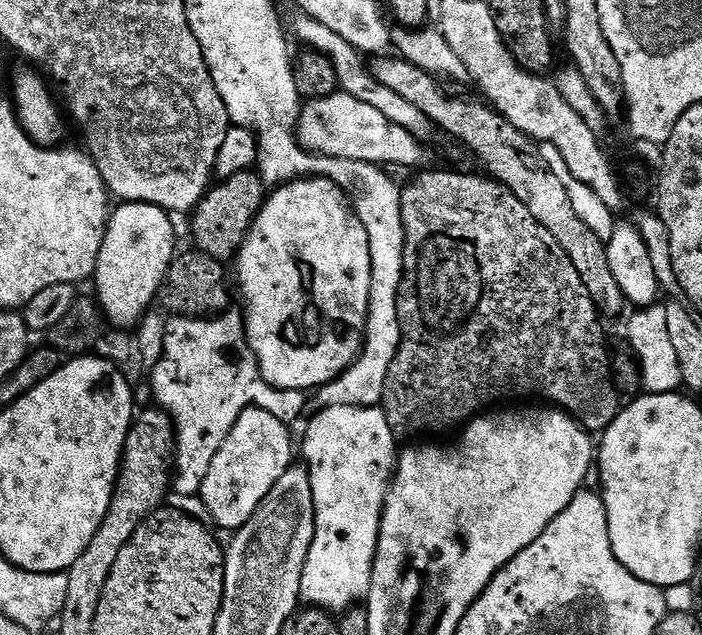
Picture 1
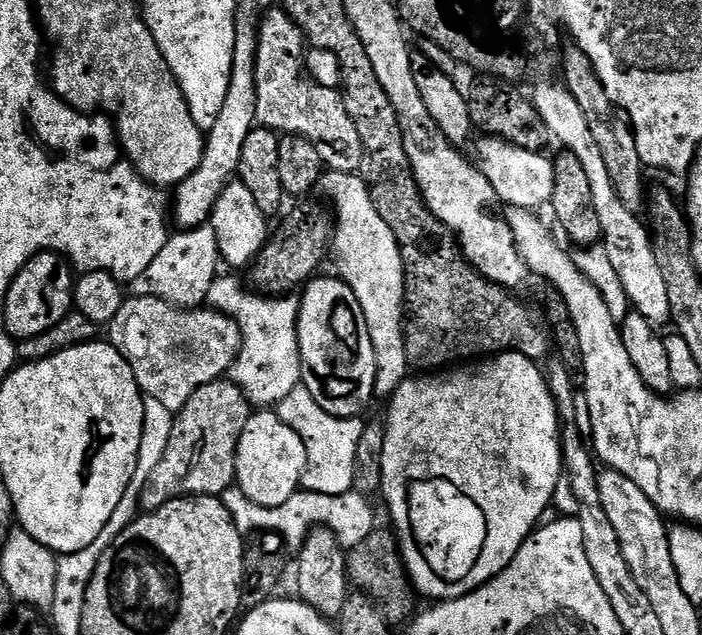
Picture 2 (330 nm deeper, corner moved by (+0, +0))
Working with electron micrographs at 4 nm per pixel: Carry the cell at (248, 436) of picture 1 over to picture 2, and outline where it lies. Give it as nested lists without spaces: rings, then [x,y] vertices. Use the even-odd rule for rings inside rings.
[[[272,410],[253,411],[252,417],[246,422],[246,430],[242,430],[242,438],[238,444],[236,455],[236,483],[235,485],[258,506],[278,507],[294,493],[301,491],[304,483],[304,471],[308,465],[306,446],[302,438],[282,418]]]

